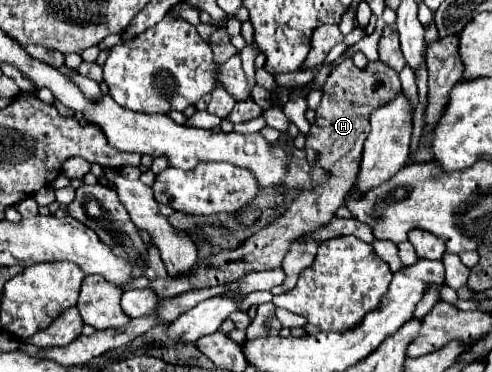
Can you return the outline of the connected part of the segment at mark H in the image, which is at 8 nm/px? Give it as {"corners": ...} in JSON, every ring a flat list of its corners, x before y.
{"corners":[[347,57,343,63,339,63,333,73,329,75,325,87,323,87,323,97,321,105,317,107,317,117,315,123,309,129,307,135,307,161,311,165,321,165,331,173,331,179,327,185,321,189,313,189,307,193,299,193,299,197,293,199,293,203,287,207,283,215,279,215,271,225,263,227,259,233,249,237,243,247,237,247,233,251,221,251,217,255,211,255,209,259,201,261,195,271,191,271,185,277,179,279,153,279,151,289,159,295,159,299,175,297,179,293,185,293,189,289,203,289,203,287,213,287,213,285,225,285,225,283,235,283,247,273,253,271,267,271,281,267,289,247,293,243,303,241,305,237,313,235,321,227,325,227,333,217,335,211,343,205,345,193,355,185,361,157,363,157,363,143,367,139,367,133,371,131,369,125,369,115,375,107,385,105,391,97,399,93,399,75,383,65,381,61,367,63,365,69,355,67,353,59]]}

